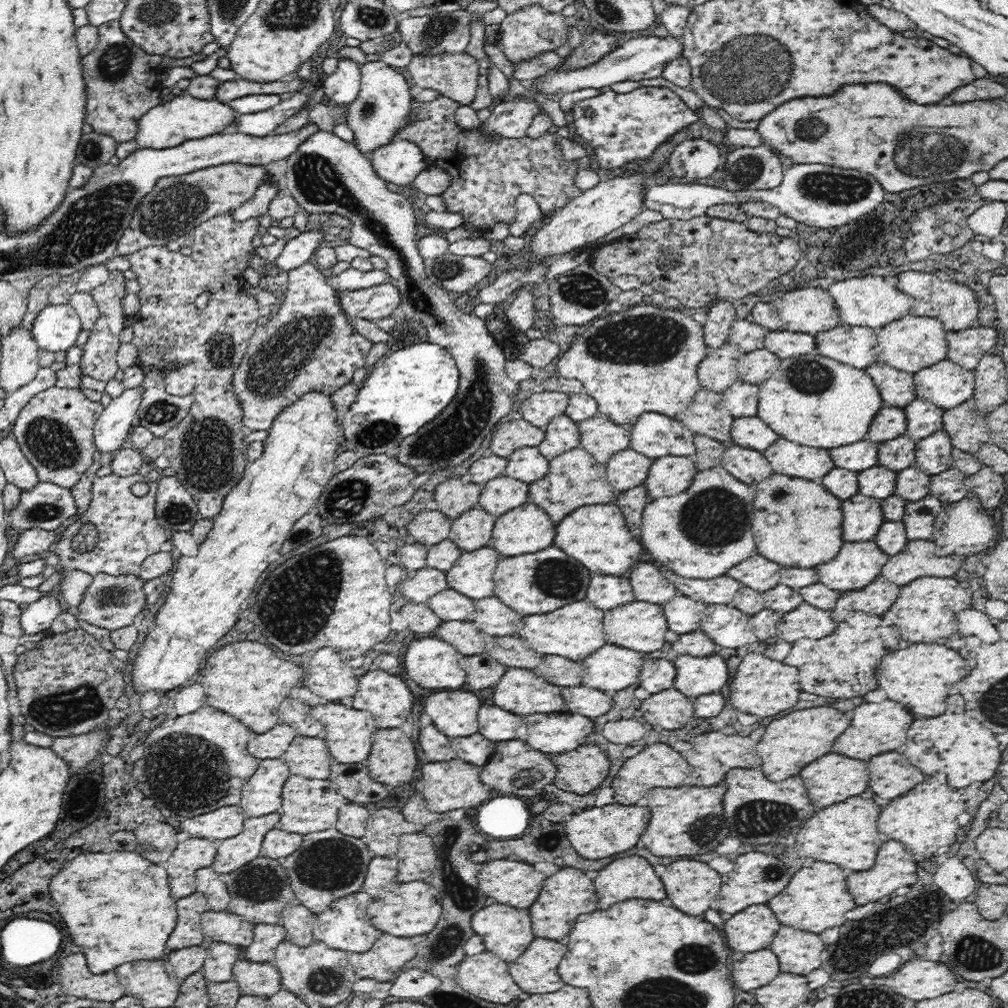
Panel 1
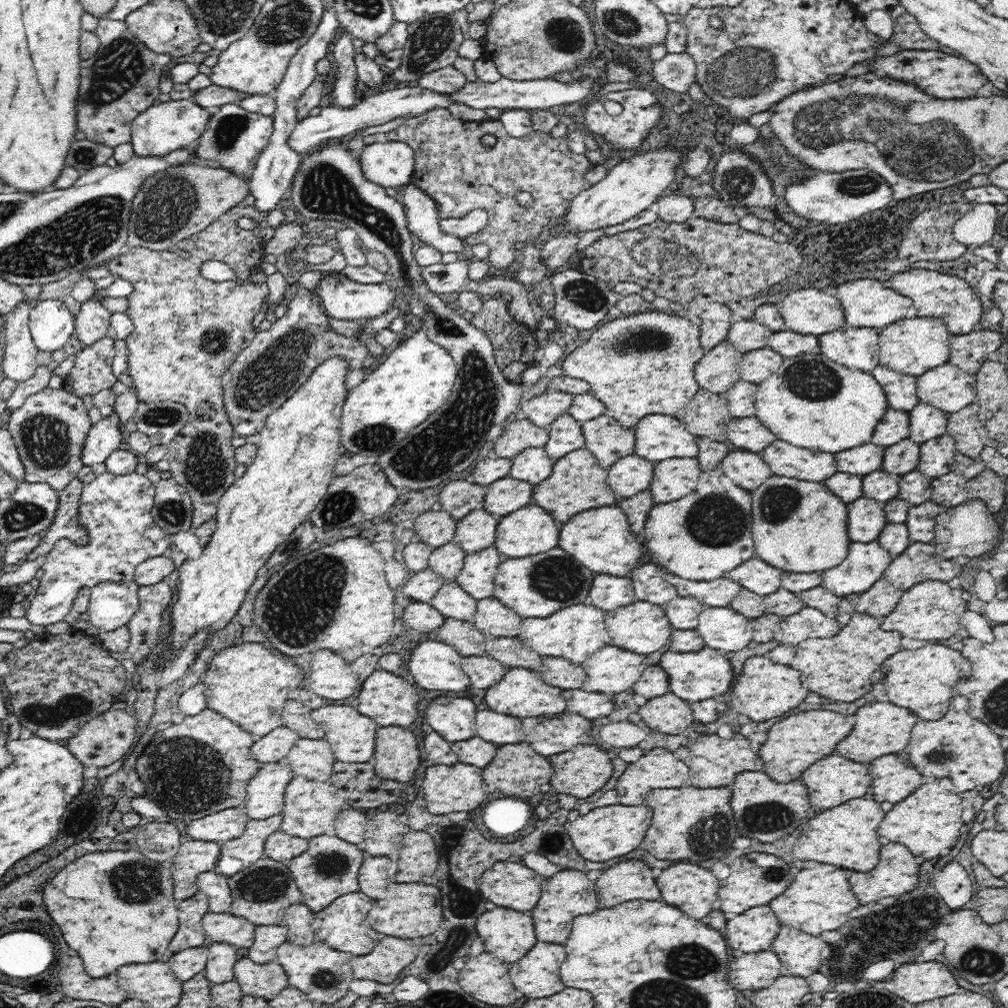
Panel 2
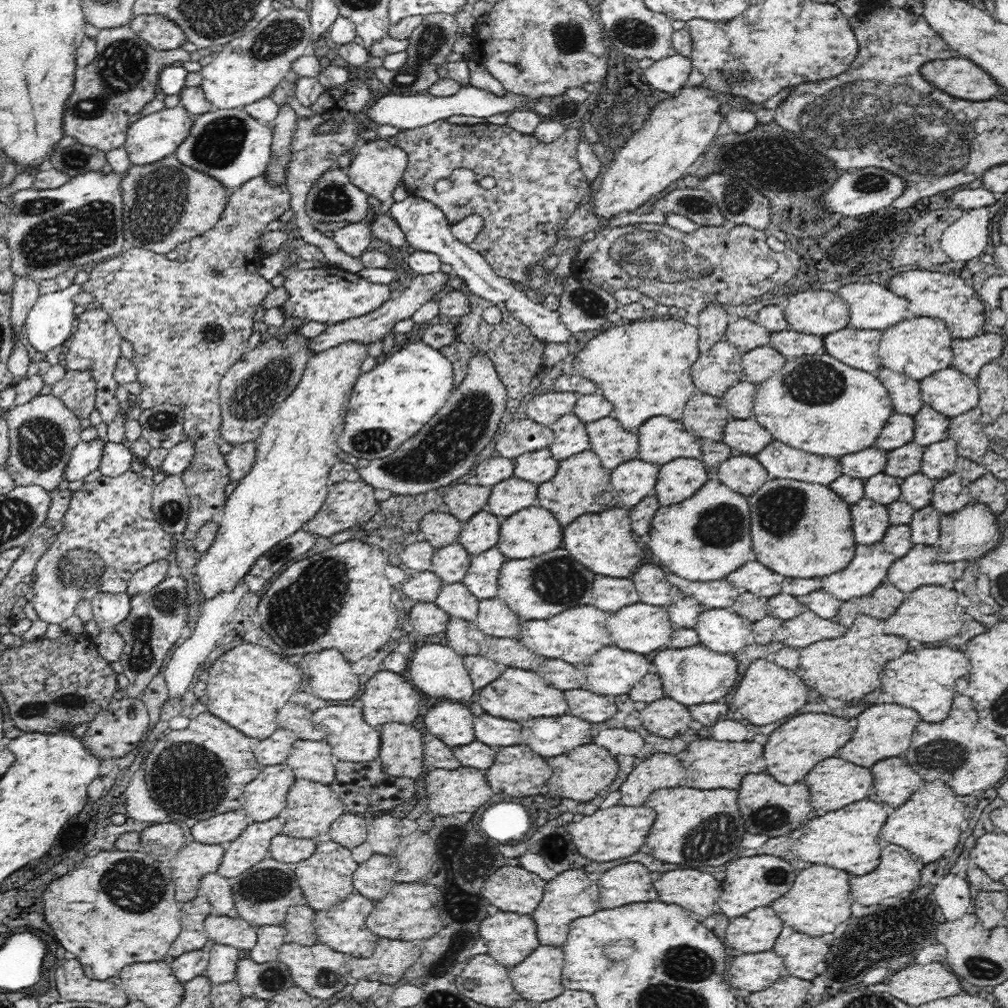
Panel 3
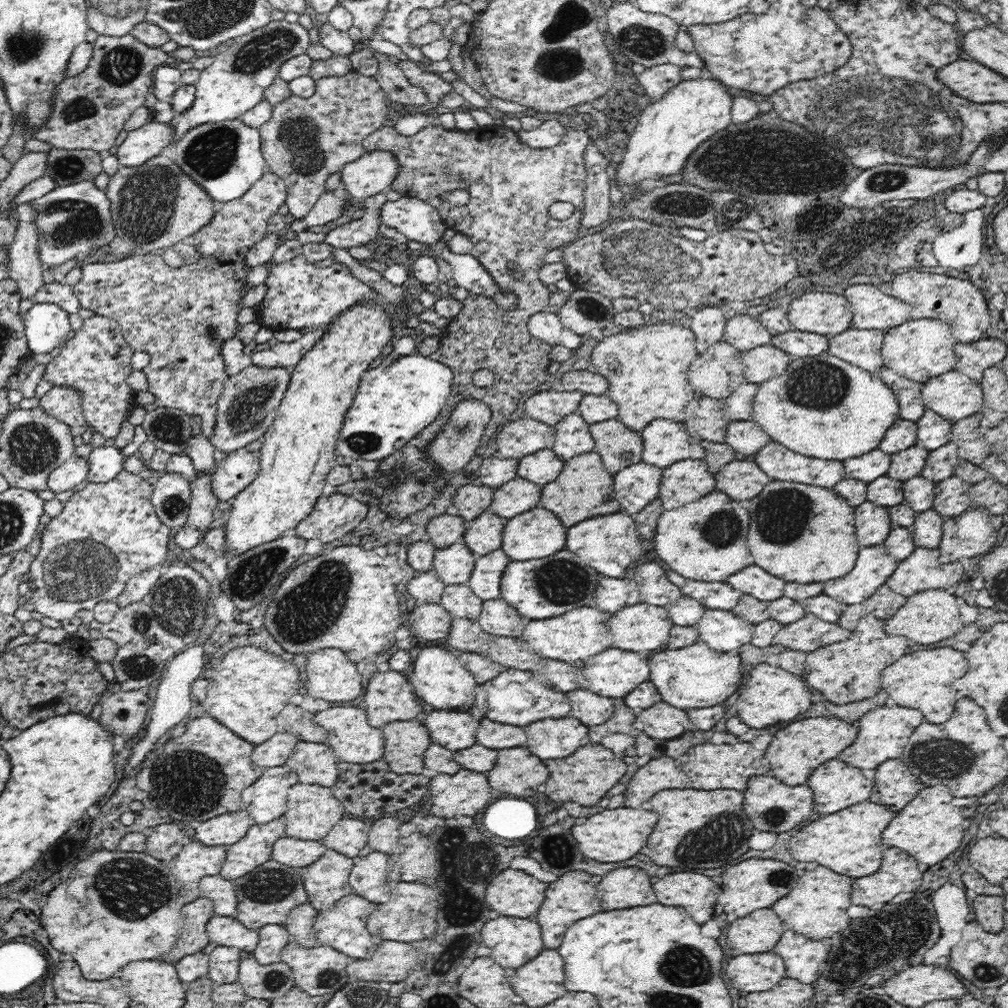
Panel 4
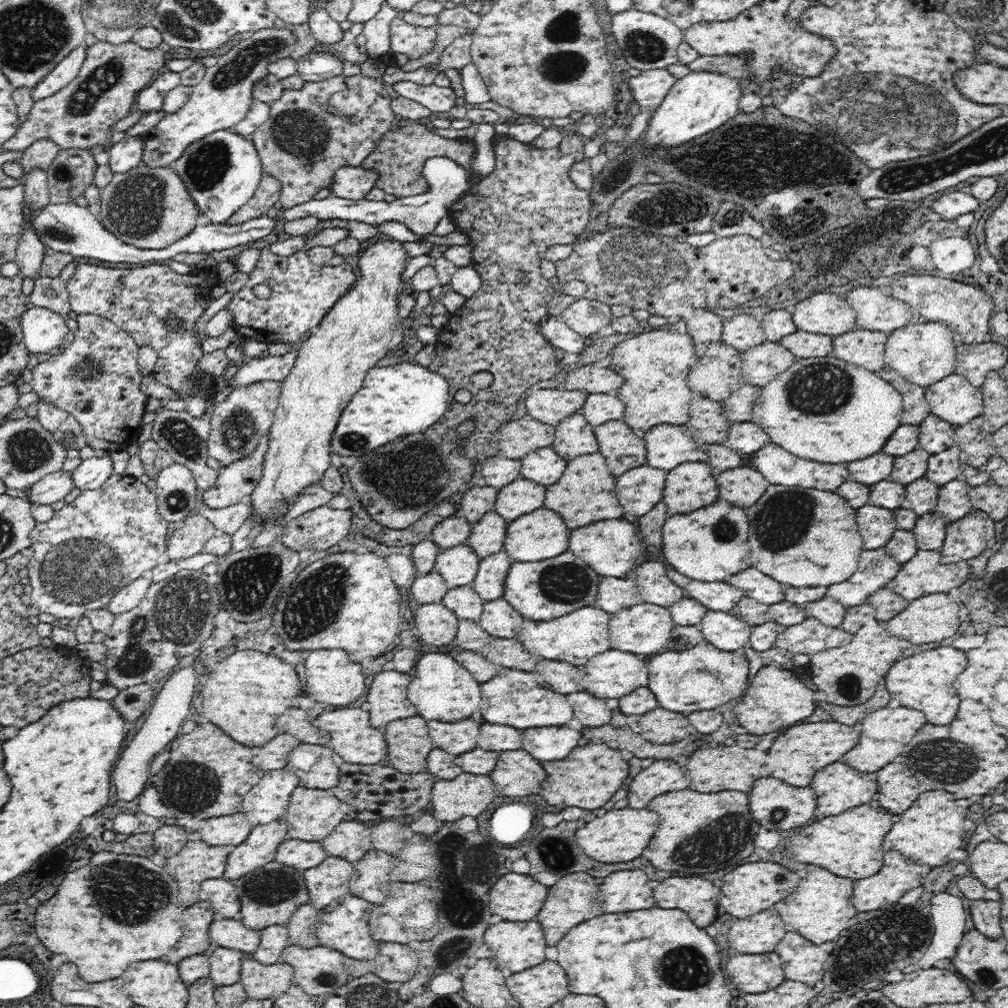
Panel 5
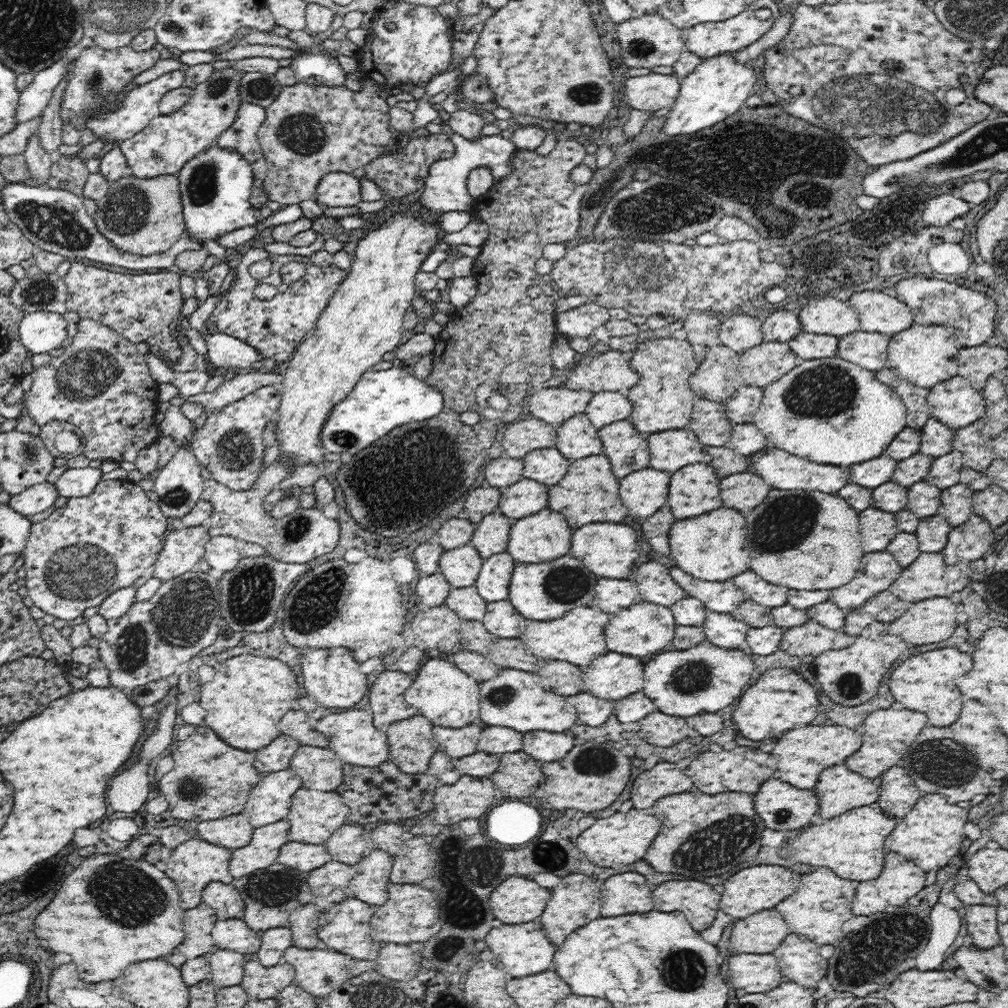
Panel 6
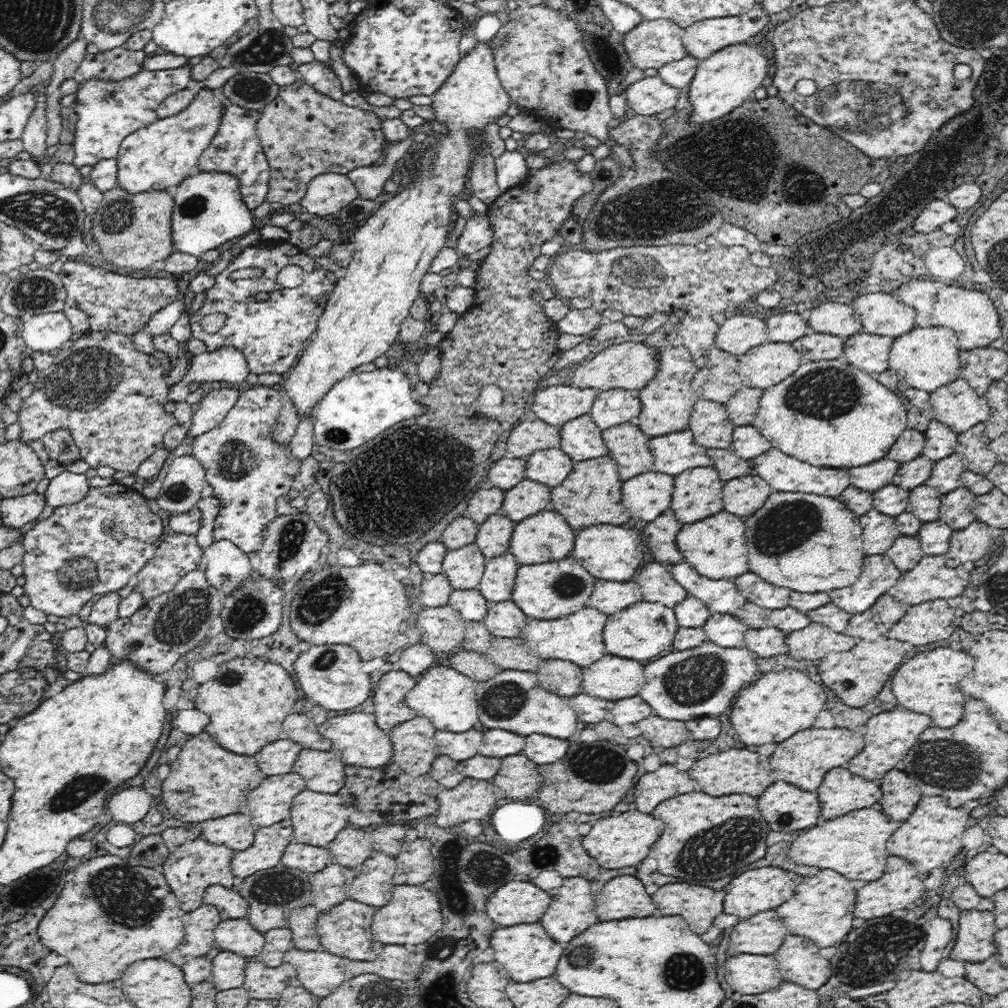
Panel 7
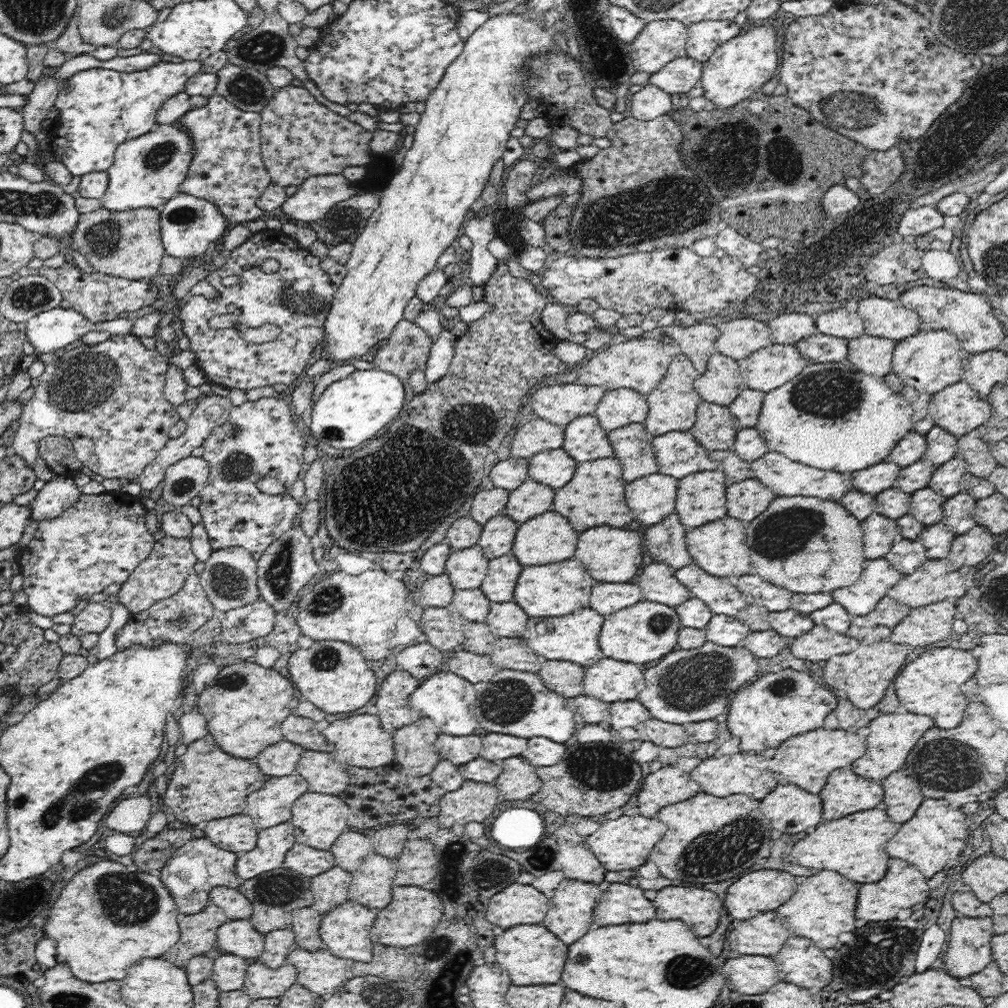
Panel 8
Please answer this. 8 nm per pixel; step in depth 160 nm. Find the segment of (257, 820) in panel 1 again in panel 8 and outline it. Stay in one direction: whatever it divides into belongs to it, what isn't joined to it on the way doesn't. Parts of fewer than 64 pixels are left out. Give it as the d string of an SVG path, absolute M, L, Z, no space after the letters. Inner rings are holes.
M292 821L274 825L274 828L259 830L257 845L250 851L237 855L235 871L240 879L250 880L271 870L284 866L286 853L295 846L294 825Z

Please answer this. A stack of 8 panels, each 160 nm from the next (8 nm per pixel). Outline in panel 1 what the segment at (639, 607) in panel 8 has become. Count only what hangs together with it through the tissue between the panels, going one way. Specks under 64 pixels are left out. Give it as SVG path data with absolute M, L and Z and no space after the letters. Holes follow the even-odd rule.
M632 601L628 604L614 608L604 614L604 632L608 644L618 644L619 647L628 648L641 653L651 653L660 650L666 642L666 632L669 626L658 604L646 604L644 601Z

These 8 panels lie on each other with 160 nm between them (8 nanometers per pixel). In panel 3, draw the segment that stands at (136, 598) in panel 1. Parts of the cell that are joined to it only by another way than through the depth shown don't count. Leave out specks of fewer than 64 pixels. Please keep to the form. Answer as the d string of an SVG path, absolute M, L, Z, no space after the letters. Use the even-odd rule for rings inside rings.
M101 592L91 600L93 619L103 631L109 631L120 622L126 620L130 612L131 598L123 593L112 594Z

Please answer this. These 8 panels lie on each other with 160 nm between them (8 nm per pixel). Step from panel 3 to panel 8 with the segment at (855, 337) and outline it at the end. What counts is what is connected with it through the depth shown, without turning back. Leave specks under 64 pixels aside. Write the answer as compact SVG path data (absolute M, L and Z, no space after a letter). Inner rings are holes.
M866 334L848 341L846 361L857 370L874 376L893 372L891 360L897 341Z

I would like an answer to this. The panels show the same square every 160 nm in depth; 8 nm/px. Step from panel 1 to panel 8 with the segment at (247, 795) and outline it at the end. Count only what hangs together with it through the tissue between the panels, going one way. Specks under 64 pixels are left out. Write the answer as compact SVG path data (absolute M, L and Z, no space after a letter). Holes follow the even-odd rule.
M298 772L269 777L262 788L248 796L246 815L252 816L254 824L262 829L290 821L294 801L308 791L306 779Z

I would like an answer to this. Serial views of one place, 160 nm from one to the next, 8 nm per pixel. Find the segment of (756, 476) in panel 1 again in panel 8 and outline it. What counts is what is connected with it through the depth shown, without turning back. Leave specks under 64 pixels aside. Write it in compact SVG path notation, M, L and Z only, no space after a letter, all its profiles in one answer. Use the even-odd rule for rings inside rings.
M744 480L726 487L728 512L732 518L752 522L774 500L775 494L758 480Z

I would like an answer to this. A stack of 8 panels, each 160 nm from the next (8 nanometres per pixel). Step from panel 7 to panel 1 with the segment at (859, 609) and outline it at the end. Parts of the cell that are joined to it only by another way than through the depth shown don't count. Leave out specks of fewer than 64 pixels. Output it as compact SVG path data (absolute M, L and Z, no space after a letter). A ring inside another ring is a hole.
M874 540L844 541L840 552L830 562L815 569L822 584L843 593L868 586L881 574L889 557Z

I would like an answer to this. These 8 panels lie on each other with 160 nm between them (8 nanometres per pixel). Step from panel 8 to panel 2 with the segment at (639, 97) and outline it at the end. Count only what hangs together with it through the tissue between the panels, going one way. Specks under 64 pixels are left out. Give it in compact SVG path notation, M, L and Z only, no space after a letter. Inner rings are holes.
M687 52L666 53L652 64L652 76L659 84L674 92L685 92L696 80L697 66Z

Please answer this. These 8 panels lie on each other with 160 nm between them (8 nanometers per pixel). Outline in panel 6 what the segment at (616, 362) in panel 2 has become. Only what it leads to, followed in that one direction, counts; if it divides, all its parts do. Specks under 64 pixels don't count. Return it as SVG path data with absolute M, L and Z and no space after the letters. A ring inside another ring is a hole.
M672 338L648 339L647 343L629 345L630 367L640 375L638 384L626 393L632 406L628 420L636 430L647 435L654 433L686 429L692 416L695 390L689 383L690 376L699 368L700 360L687 340Z

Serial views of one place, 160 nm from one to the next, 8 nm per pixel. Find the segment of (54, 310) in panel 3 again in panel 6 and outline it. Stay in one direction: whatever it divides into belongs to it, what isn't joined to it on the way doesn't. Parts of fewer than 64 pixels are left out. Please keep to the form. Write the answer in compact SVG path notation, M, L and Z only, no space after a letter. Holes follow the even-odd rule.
M57 312L25 313L19 322L19 337L33 354L48 353L68 338L68 322Z

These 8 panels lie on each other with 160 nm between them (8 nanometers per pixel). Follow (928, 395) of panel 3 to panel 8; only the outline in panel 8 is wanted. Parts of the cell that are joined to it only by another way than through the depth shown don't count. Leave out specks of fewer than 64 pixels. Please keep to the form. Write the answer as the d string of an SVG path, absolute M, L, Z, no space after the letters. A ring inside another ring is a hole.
M965 381L951 384L929 400L934 424L959 438L982 426L990 418L992 407Z

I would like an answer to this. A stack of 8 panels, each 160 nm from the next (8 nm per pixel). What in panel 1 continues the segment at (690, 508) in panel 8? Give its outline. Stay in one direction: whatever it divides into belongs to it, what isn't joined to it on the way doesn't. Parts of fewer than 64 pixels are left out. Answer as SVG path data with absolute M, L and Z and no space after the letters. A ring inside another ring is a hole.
M663 456L653 460L644 481L650 498L674 496L690 488L698 468L687 456Z

